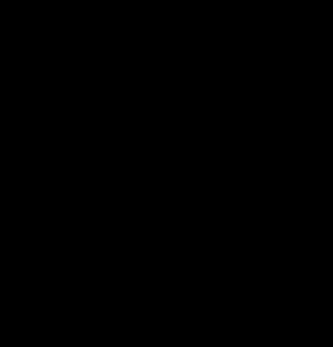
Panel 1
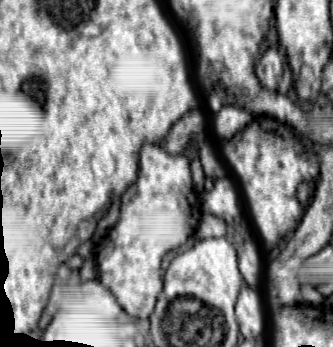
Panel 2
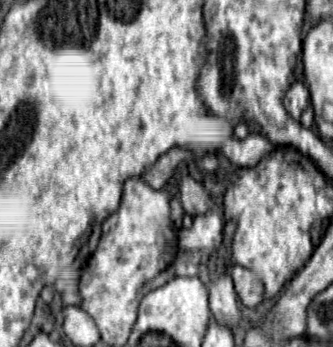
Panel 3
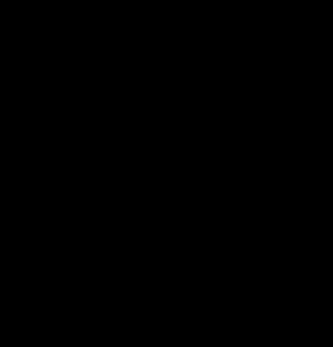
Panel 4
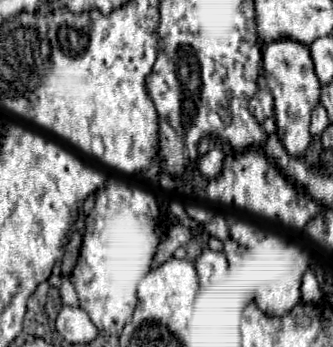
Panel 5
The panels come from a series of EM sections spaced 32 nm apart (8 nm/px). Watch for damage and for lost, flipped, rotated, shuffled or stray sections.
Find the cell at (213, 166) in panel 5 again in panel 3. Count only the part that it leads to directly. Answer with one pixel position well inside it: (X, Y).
(241, 153)

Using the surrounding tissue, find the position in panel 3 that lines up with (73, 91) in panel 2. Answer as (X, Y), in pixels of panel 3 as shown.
(67, 116)

